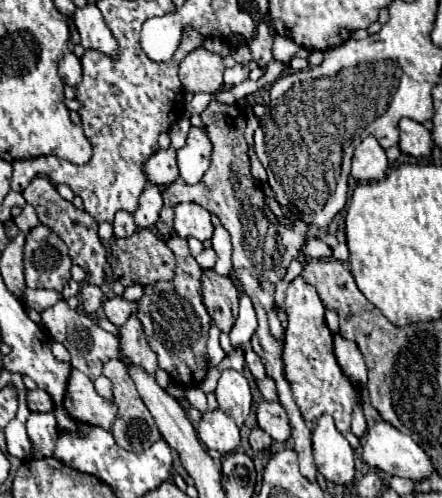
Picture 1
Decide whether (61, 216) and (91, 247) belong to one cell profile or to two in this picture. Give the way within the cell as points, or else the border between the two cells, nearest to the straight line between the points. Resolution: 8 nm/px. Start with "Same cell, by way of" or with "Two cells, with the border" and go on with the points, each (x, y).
Same cell, by way of (75, 230), (84, 234)

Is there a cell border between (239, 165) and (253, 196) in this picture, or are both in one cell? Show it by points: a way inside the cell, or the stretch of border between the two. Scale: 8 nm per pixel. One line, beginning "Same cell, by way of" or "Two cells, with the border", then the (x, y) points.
Same cell, by way of (244, 182)

